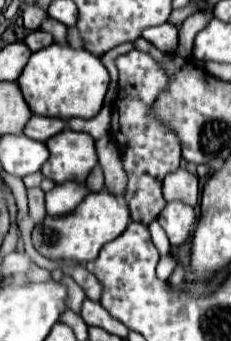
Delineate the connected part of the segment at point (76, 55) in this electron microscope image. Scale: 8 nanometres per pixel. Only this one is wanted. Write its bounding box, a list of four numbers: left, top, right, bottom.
[17,43,109,119]

